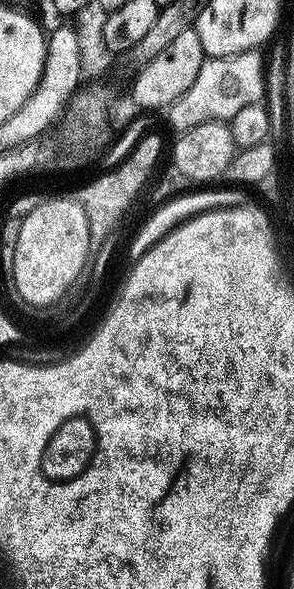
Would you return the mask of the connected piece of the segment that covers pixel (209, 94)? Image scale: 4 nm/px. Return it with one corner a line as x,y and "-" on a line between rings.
259,50
245,51
232,58
207,58
200,73
186,90
170,105
168,119
176,133
188,131
211,119
229,121
242,107
261,102
265,98
265,62

